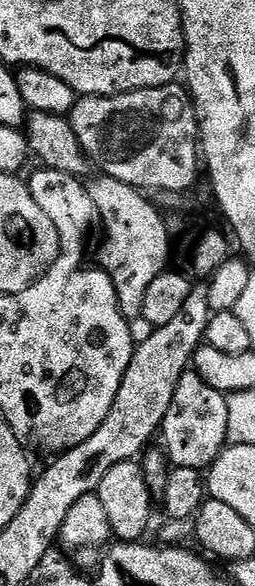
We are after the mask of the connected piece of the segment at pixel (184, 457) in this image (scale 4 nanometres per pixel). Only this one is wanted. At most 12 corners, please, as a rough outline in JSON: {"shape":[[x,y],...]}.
{"shape":[[180,377],[160,430],[174,467],[208,469],[227,446],[228,401]]}

